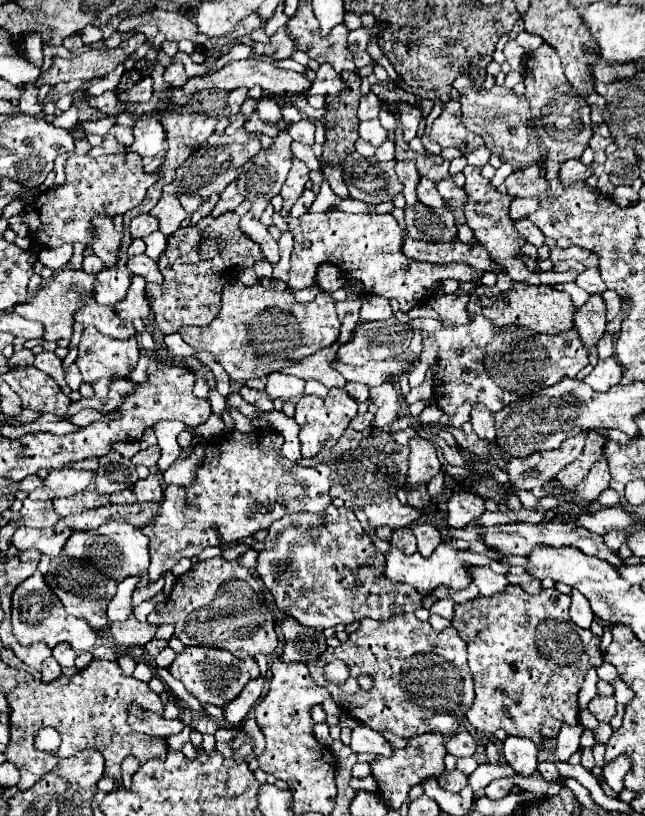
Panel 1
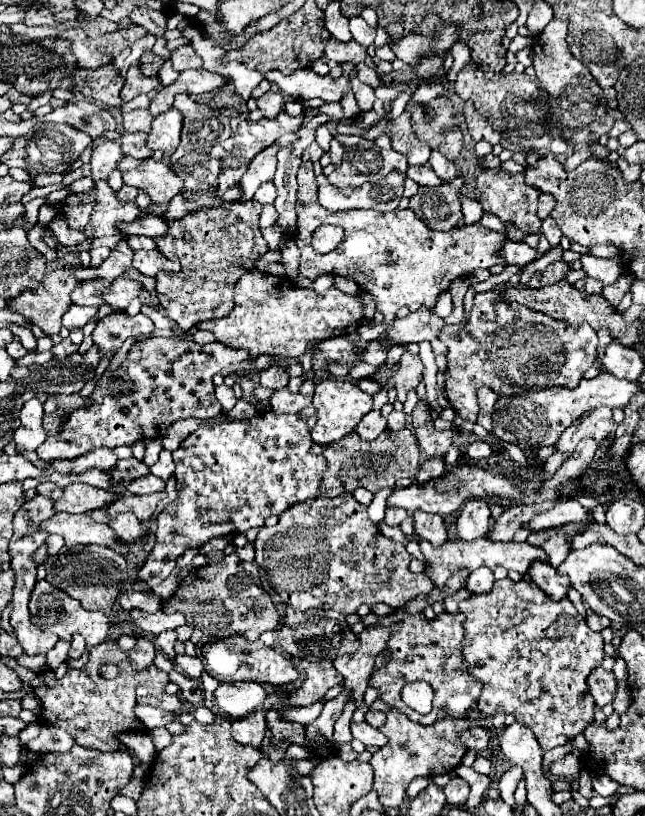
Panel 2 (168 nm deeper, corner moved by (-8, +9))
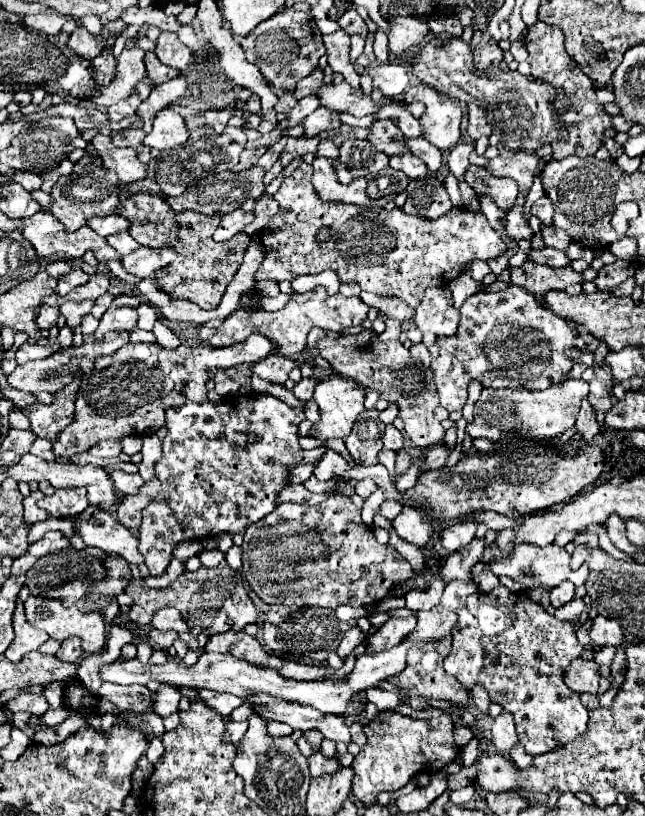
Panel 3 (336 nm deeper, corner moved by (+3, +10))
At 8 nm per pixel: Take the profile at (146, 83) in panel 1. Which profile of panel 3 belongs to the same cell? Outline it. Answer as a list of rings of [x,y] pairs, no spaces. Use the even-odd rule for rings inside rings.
[[[134,48],[134,50],[124,50],[118,58],[118,66],[116,66],[116,78],[104,88],[100,90],[92,102],[100,108],[108,108],[124,98],[128,98],[128,94],[132,94],[134,86],[146,76],[146,68],[144,68],[144,50],[142,48]]]

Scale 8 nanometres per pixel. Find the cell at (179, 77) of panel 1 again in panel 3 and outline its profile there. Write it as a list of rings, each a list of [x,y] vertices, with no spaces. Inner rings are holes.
[[[162,32],[160,34],[160,38],[156,40],[156,50],[154,52],[164,64],[168,64],[168,66],[172,66],[180,72],[184,72],[188,68],[190,60],[192,60],[192,52],[184,44],[180,44],[176,34],[172,34],[172,32]]]

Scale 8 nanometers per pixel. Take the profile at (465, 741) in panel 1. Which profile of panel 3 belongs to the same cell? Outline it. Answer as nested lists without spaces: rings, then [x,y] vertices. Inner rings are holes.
[[[456,726],[456,728],[454,728],[454,740],[456,740],[456,744],[458,744],[460,748],[466,746],[472,738],[474,738],[474,734],[472,734],[472,730],[470,730],[468,726]]]

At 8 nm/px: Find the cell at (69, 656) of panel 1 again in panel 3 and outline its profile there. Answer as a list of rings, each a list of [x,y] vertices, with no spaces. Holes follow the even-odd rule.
[[[66,638],[66,640],[62,642],[62,646],[60,646],[60,650],[56,652],[56,656],[58,656],[60,660],[64,660],[64,662],[74,662],[74,664],[78,664],[78,662],[82,660],[82,656],[84,656],[84,650],[82,650],[82,646],[80,646],[80,638]]]

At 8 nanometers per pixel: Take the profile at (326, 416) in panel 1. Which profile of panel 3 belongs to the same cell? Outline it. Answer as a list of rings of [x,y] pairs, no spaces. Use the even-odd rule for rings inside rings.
[[[332,376],[316,384],[314,402],[320,410],[320,422],[312,426],[310,436],[326,442],[346,438],[364,410],[364,388],[342,376]]]

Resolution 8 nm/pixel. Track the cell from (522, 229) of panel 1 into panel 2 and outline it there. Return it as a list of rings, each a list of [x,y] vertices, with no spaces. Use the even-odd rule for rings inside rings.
[[[547,217],[547,219],[543,221],[541,231],[543,231],[543,235],[547,237],[547,241],[549,241],[549,245],[551,245],[551,247],[557,247],[557,245],[559,245],[559,241],[561,241],[563,233],[561,233],[561,229],[557,227],[557,223],[555,223],[551,217]]]

